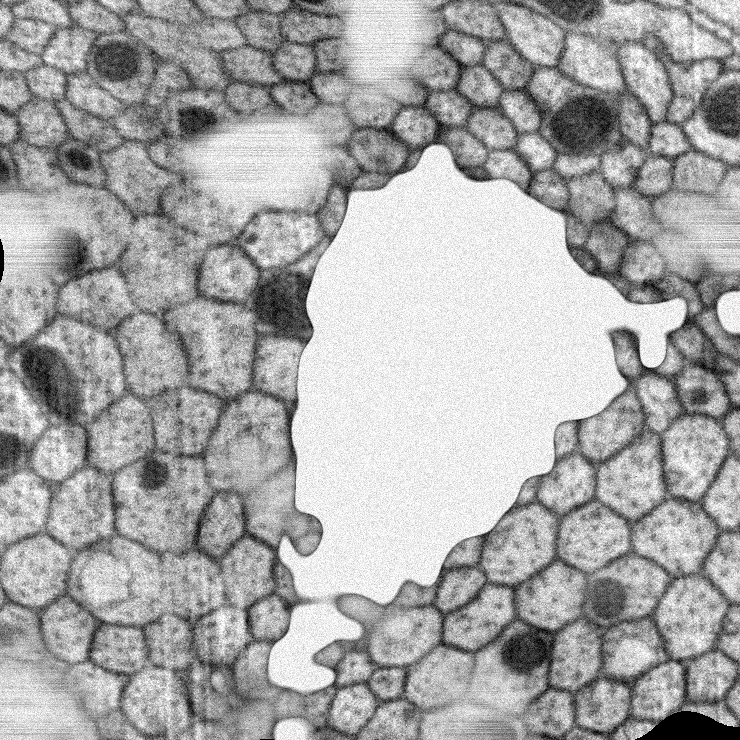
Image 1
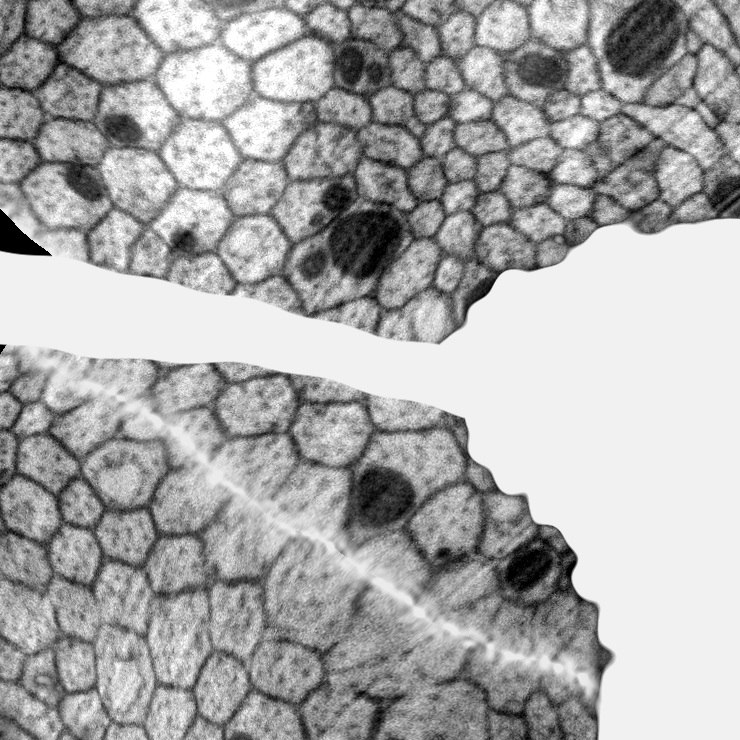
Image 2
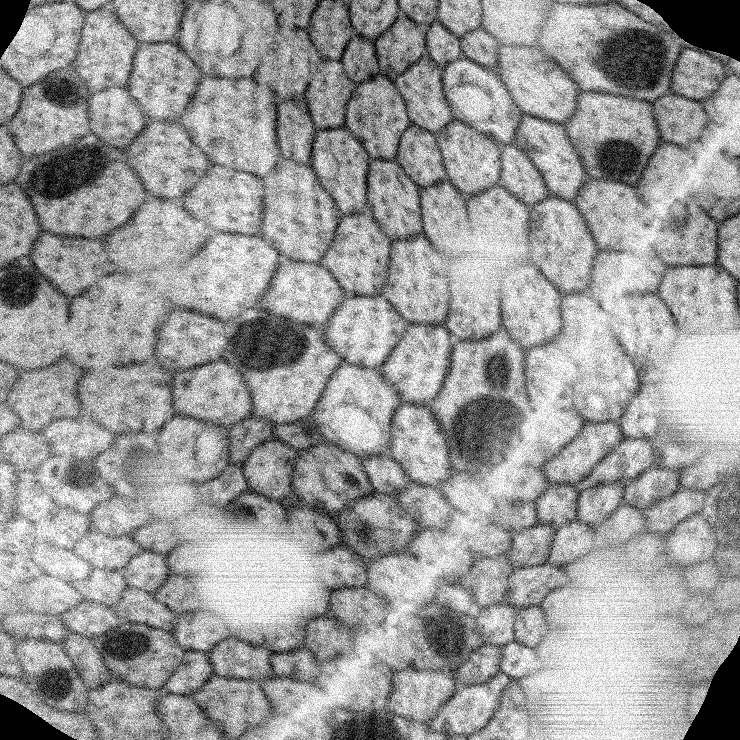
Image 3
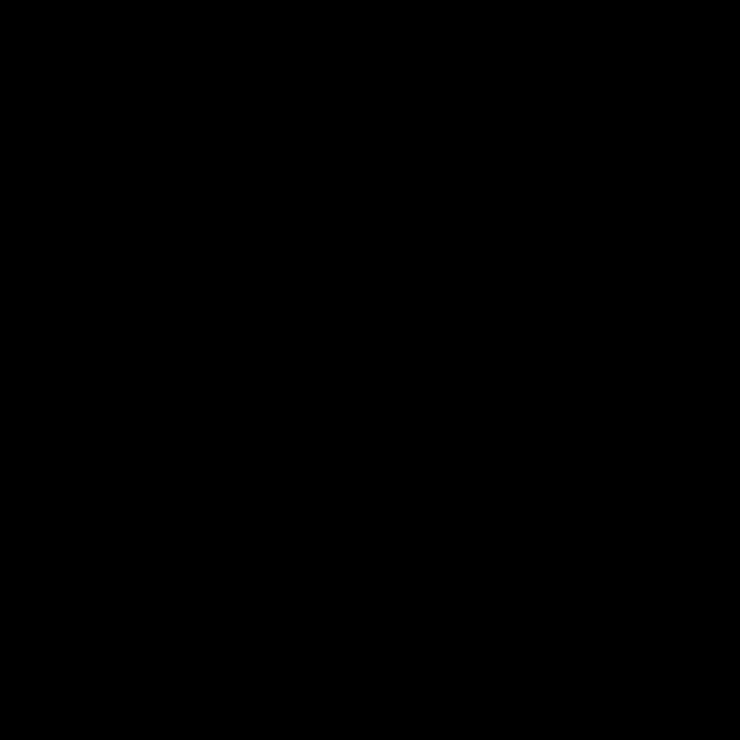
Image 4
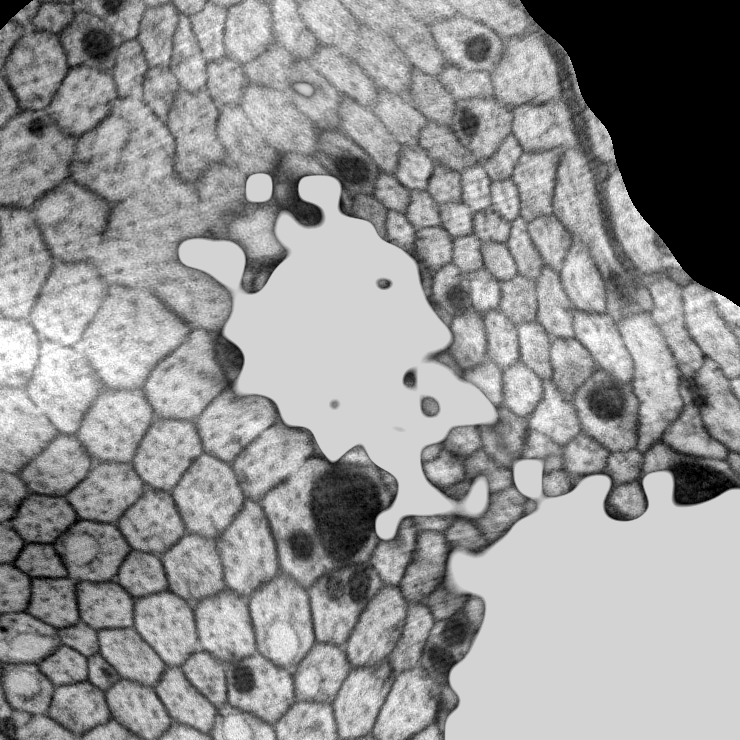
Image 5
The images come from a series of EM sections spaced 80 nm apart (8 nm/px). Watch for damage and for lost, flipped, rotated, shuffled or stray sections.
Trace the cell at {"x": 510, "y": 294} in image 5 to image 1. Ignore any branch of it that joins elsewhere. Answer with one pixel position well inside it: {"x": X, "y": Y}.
{"x": 477, "y": 85}

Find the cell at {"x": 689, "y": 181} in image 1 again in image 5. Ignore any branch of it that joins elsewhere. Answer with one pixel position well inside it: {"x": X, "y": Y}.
{"x": 628, "y": 498}

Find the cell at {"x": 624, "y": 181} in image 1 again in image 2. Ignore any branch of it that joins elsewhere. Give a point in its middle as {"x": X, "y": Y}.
{"x": 574, "y": 132}

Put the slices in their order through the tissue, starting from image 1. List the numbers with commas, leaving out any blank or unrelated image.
1, 3, 2, 5

